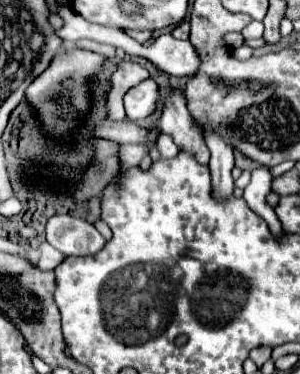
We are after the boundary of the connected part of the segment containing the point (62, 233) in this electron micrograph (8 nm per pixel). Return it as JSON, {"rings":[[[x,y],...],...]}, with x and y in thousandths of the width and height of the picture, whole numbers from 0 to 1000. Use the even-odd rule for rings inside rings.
{"rings":[[[187,572],[160,588],[153,642],[220,684],[320,679],[353,652],[347,631],[307,599],[213,572]]]}

